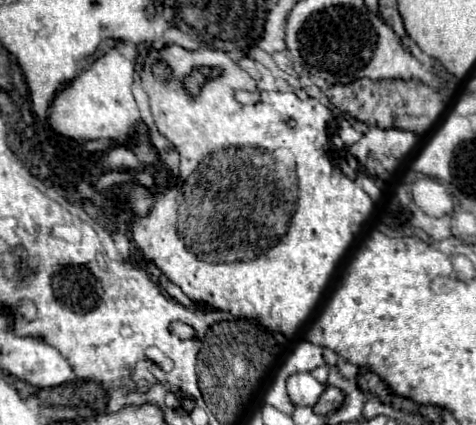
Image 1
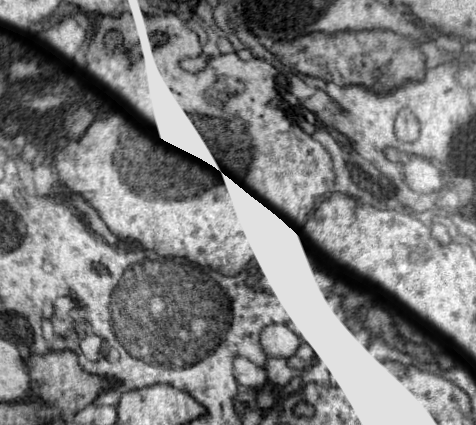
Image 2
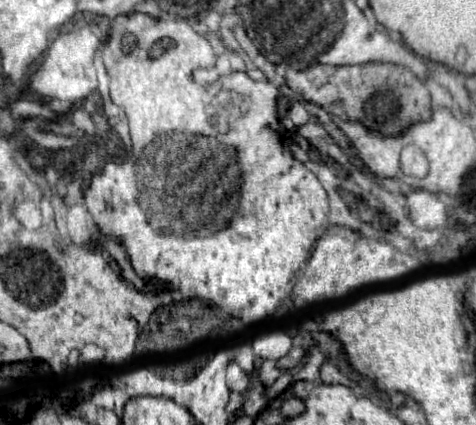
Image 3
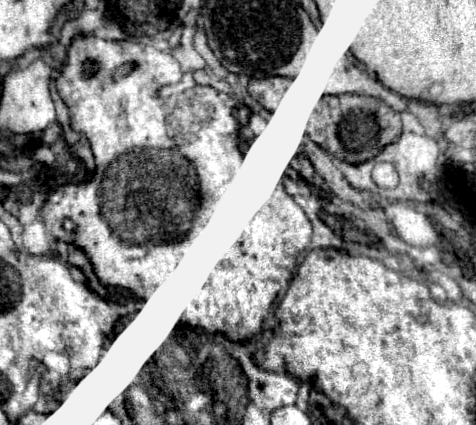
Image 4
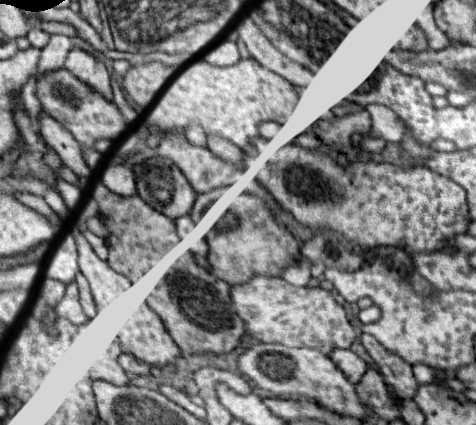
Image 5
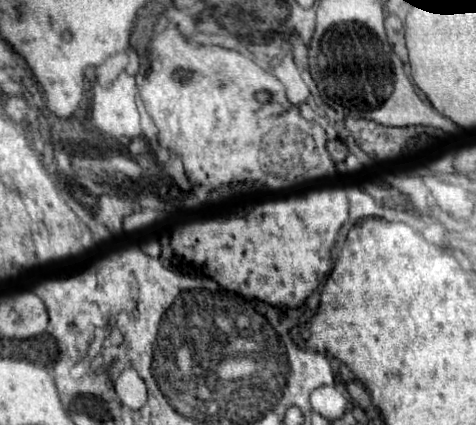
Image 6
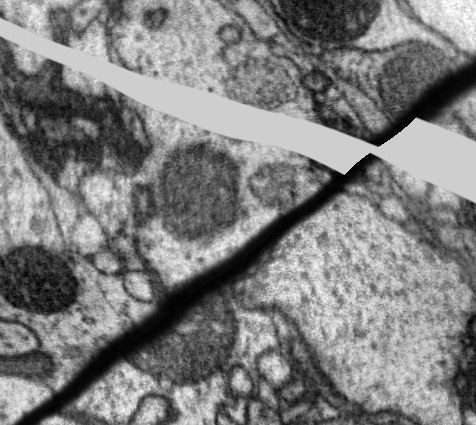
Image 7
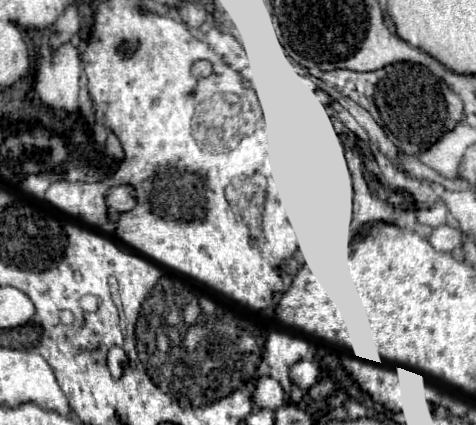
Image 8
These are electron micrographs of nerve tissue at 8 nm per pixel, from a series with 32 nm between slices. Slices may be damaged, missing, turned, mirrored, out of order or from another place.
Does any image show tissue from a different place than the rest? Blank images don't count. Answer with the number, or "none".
5

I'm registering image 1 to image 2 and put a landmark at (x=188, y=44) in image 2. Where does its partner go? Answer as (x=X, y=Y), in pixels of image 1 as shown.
(x=243, y=80)

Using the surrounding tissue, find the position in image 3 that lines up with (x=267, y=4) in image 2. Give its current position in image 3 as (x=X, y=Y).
(x=279, y=30)

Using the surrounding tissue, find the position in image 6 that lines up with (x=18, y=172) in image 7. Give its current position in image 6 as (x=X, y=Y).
(x=53, y=204)

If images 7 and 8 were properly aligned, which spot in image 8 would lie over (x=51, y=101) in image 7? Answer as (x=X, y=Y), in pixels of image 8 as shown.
(x=19, y=119)

